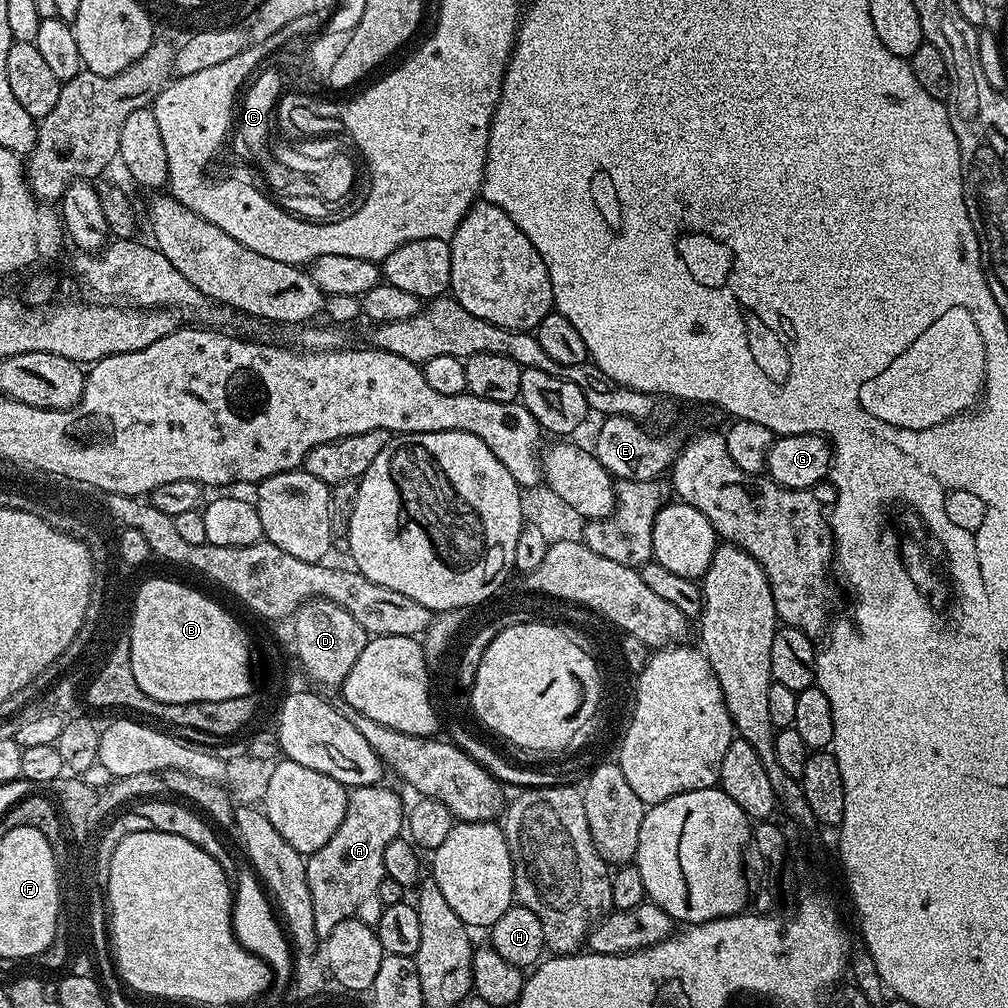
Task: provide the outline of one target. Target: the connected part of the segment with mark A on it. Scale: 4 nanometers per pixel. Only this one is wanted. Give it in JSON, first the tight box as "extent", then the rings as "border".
{"extent":[306,783,406,938],"border":[[[383,783],[353,788],[348,793],[346,814],[342,826],[334,830],[334,838],[322,846],[322,850],[311,853],[306,860],[306,882],[310,886],[310,902],[314,902],[314,930],[323,938],[338,926],[338,922],[360,920],[364,924],[376,925],[382,911],[378,898],[378,886],[384,881],[384,855],[386,846],[394,842],[406,828],[406,804],[392,788],[384,788]]]}

